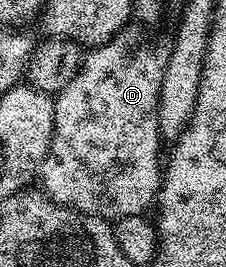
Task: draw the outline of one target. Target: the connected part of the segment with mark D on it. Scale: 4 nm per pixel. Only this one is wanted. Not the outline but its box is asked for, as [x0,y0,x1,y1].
[38,26,165,222]

